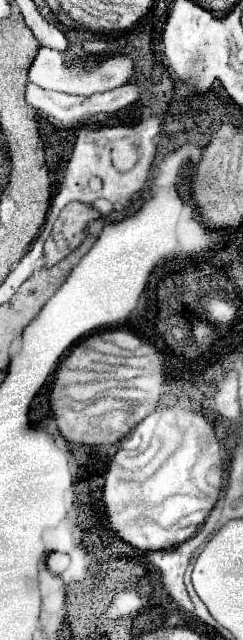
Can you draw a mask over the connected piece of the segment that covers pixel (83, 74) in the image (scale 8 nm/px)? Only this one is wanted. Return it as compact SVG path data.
M47 47L39 49L39 55L35 57L35 63L29 71L29 81L43 87L43 89L55 89L65 91L71 95L83 95L91 97L95 93L103 93L115 87L125 85L133 77L133 61L127 55L111 55L111 57L91 57L87 61L67 61L63 53L51 51Z

